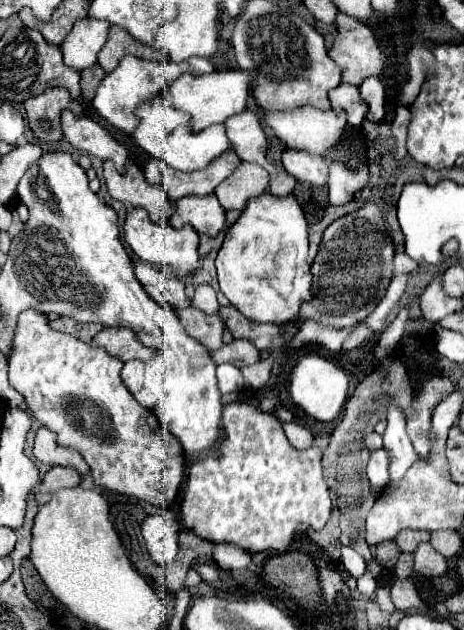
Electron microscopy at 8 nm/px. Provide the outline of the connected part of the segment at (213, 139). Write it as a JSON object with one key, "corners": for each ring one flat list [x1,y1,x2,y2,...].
{"corners":[[165,90,161,94,157,94,149,104,141,104,137,108,137,114,141,116,141,122,133,134,135,142,151,157,167,162,175,170,181,170,181,172,205,170,211,166,213,160,217,160,231,146,223,124,209,126,209,128,201,130,199,134,191,134,189,118,185,118,185,114,177,114,177,110,169,110,169,106,165,106]]}

